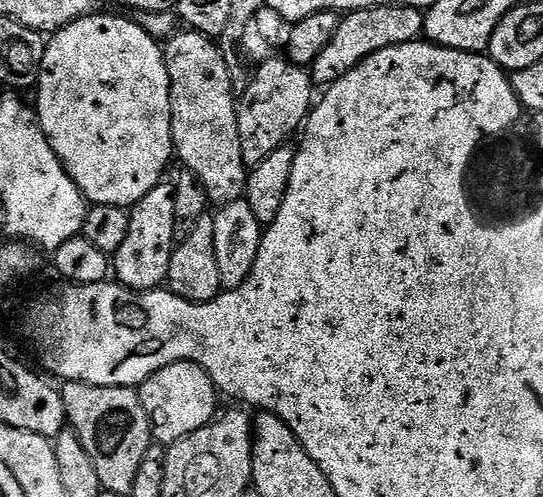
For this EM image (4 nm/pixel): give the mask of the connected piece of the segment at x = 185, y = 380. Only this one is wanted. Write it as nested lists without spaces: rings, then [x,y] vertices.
[[[195,363],[165,365],[165,369],[150,375],[138,392],[141,405],[145,405],[145,413],[149,417],[154,442],[159,445],[170,445],[189,437],[189,433],[197,433],[197,429],[211,422],[220,410],[221,395],[215,382],[205,369]]]

